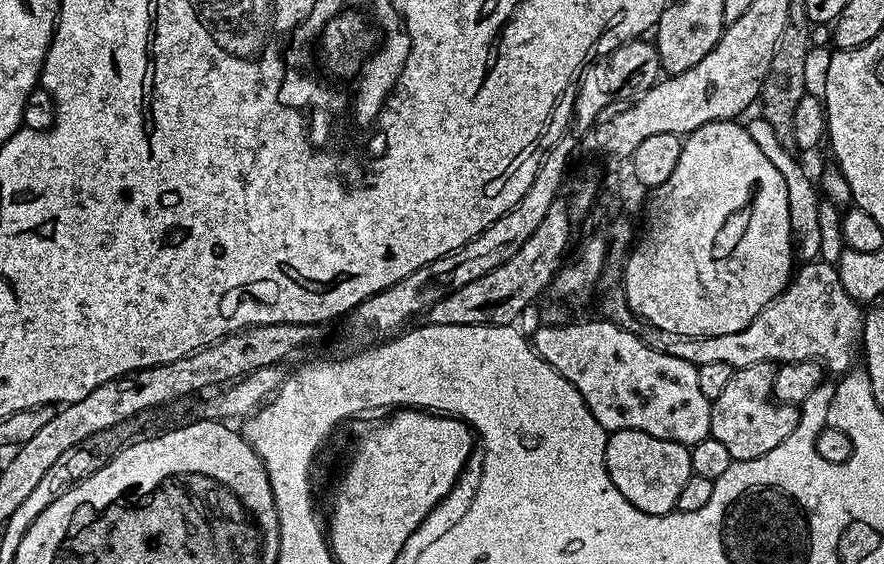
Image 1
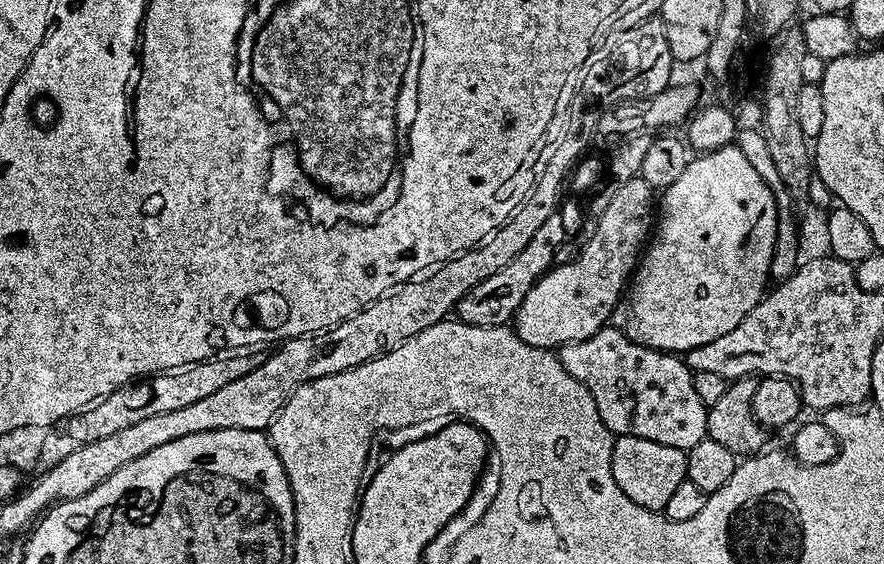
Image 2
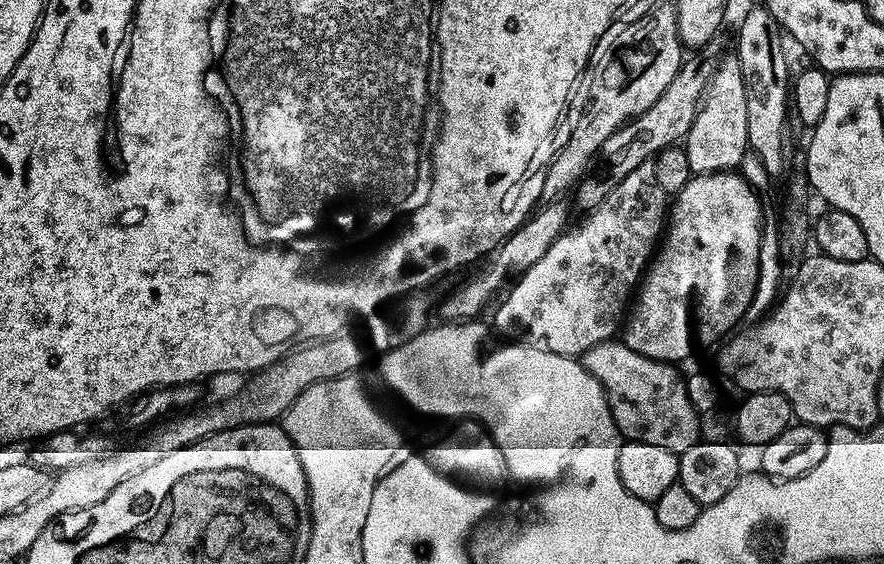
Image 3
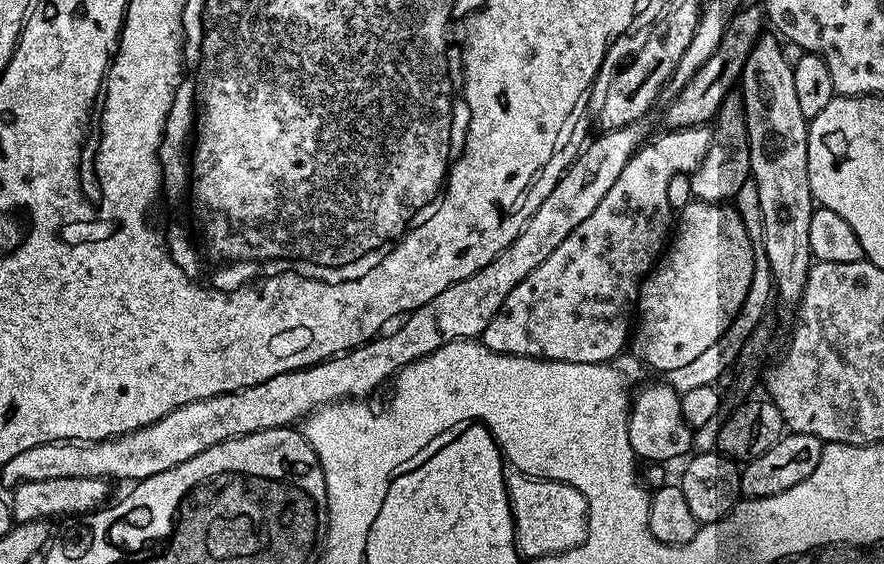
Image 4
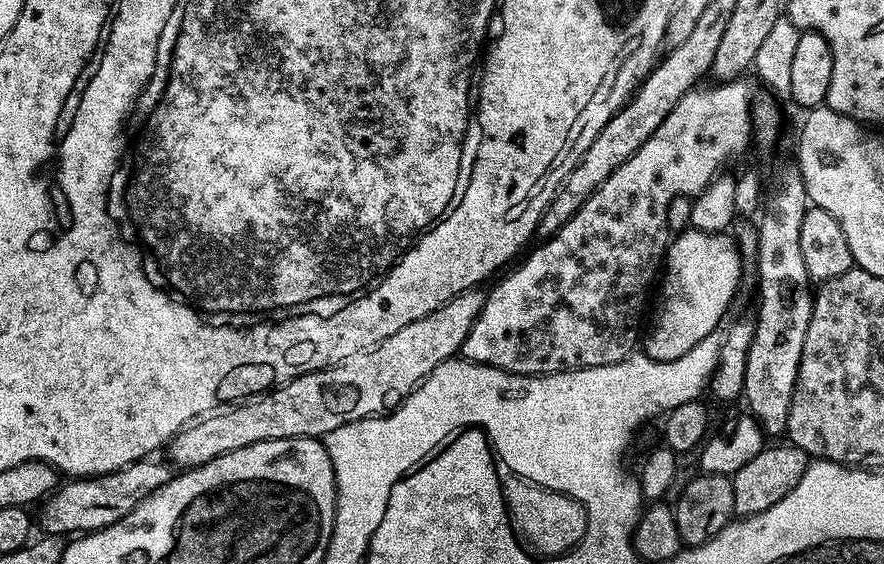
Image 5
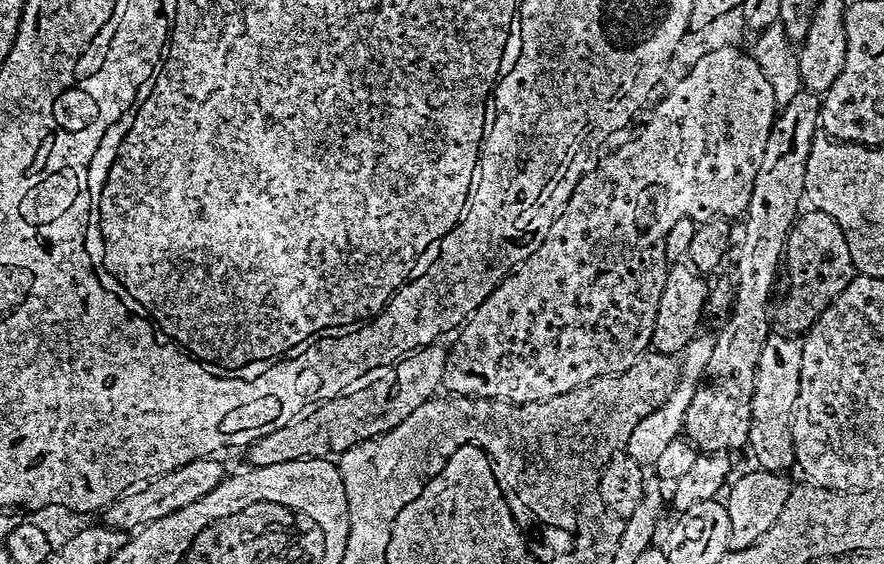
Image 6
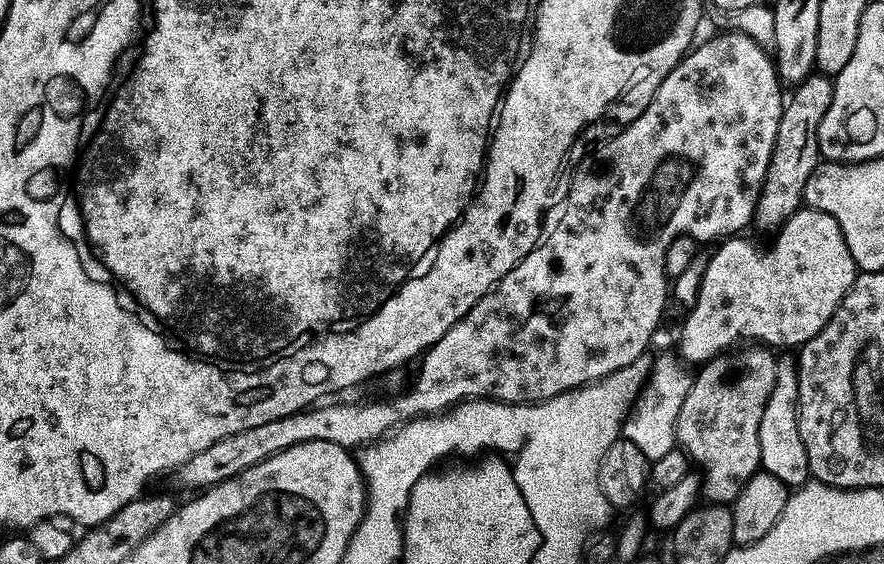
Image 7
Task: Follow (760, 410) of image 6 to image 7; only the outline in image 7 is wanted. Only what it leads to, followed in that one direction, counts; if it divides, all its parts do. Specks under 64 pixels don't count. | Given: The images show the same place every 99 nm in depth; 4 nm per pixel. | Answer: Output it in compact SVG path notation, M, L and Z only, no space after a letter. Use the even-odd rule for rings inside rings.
M784 354L776 362L776 381L774 390L766 402L766 410L762 412L762 422L758 426L758 442L760 443L760 468L774 478L796 490L801 484L809 483L810 473L806 446L800 433L800 399L798 398L798 364L791 355Z

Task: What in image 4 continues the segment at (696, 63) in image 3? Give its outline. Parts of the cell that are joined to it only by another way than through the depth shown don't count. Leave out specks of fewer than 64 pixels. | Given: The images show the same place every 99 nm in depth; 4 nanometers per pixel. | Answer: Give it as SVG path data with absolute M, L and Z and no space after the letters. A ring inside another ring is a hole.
M745 6L733 16L730 26L726 26L726 34L722 34L722 42L718 42L716 52L710 54L702 68L686 82L684 89L667 101L669 104L664 112L664 120L669 129L696 128L715 117L724 100L737 87L746 66L746 58L750 58L750 50L754 48L765 28L766 17L759 7Z

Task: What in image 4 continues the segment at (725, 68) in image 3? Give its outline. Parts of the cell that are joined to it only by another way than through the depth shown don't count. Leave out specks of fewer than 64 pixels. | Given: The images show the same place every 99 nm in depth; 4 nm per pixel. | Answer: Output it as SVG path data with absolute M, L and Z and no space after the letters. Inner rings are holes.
M729 96L712 122L712 140L702 162L690 174L691 192L695 199L708 203L723 203L735 199L736 193L751 177L749 170L749 142L746 134L743 103L739 97Z

